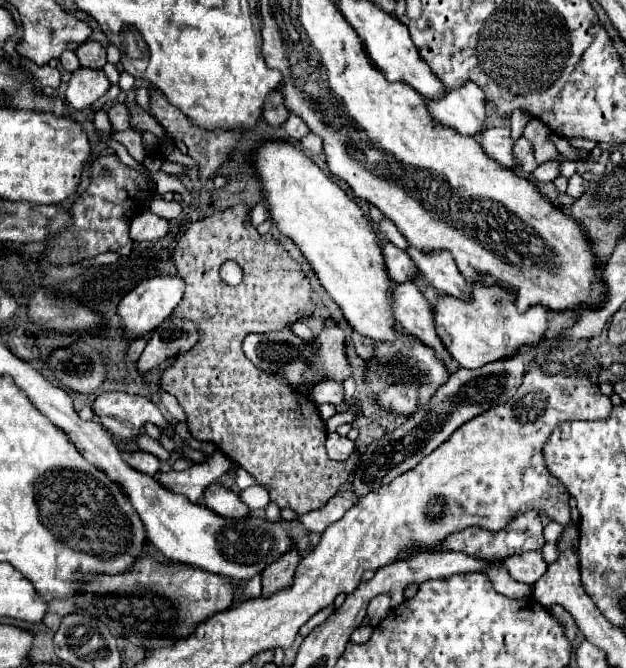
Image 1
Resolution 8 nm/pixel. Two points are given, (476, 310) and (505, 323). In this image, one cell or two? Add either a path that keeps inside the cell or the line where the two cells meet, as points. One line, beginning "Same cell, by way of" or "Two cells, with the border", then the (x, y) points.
Same cell, by way of (492, 312)

